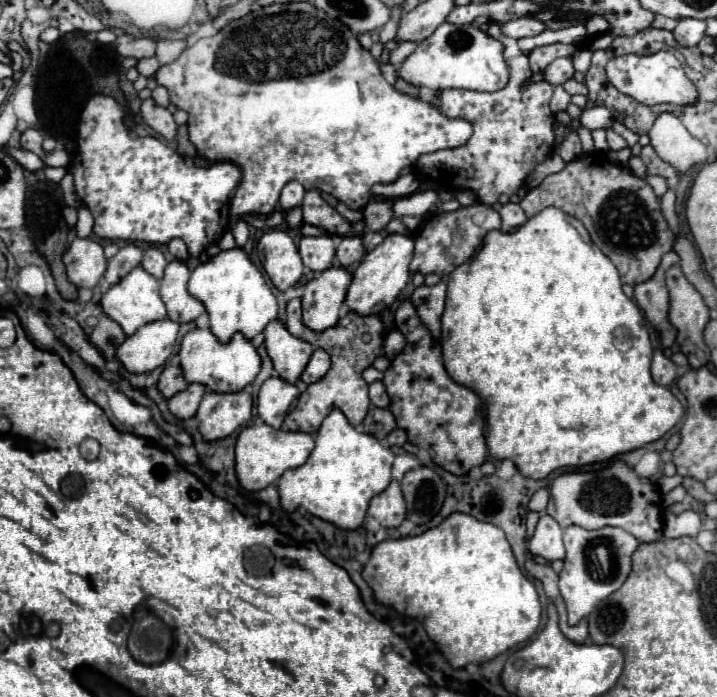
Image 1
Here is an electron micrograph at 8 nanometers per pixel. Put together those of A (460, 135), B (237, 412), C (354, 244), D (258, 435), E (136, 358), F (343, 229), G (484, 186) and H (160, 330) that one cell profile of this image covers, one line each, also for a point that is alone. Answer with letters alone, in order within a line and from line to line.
A
B
C
D
E H
F
G

